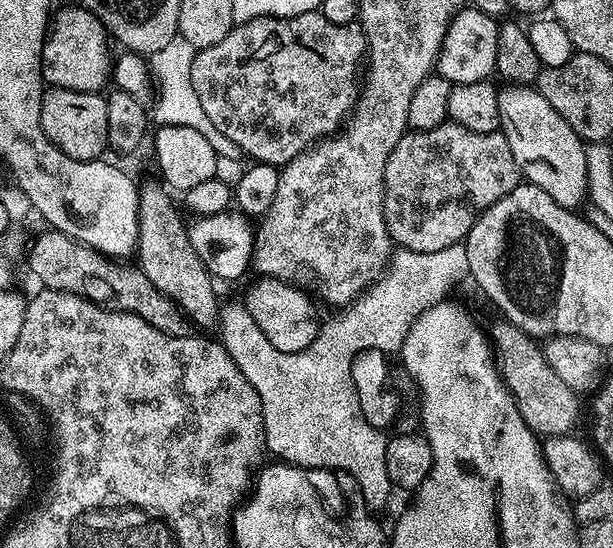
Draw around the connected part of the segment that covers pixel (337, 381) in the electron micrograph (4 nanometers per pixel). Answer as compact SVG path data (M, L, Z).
M463 242L449 244L439 252L413 252L402 248L390 255L380 277L376 278L358 298L346 308L340 309L336 318L320 325L314 340L301 351L292 354L281 352L269 344L265 332L257 328L253 316L249 316L242 301L224 301L219 308L217 323L218 341L223 343L225 352L233 356L233 364L241 368L245 380L253 384L257 396L261 396L263 413L263 436L268 451L276 454L276 459L308 470L320 472L342 472L353 476L365 500L368 511L376 512L391 498L393 487L389 472L385 472L385 448L388 435L382 429L373 427L362 415L362 406L354 388L350 374L351 361L363 349L379 349L384 352L402 351L403 340L412 323L421 311L444 299L458 282L468 281L467 248Z

